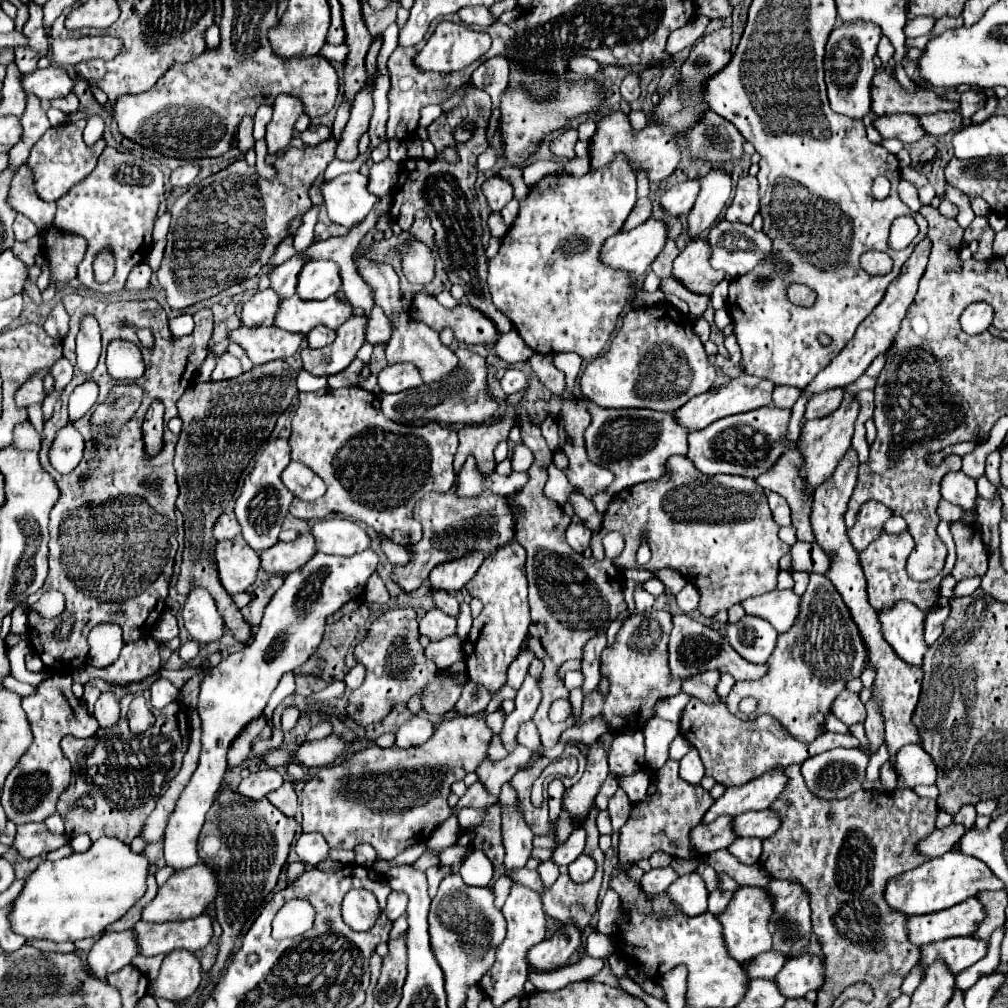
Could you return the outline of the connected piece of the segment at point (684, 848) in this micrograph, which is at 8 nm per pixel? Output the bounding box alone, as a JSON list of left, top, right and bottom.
[618,759,714,865]

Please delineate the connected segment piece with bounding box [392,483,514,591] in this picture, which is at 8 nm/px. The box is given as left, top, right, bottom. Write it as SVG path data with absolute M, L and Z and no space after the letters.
M456 483L448 493L426 493L414 507L416 521L422 523L424 535L420 543L412 545L412 559L406 565L394 567L392 581L400 585L404 591L414 591L422 585L422 581L430 575L430 571L472 549L482 549L484 553L492 553L496 545L504 541L512 541L512 515L506 505L506 499L494 493L482 493L474 499L460 499L456 497Z

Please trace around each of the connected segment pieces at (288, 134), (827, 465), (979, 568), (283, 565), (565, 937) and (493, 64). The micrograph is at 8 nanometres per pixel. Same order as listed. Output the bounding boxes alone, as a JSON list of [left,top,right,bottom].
[[266,95,304,155],[798,393,860,491],[952,521,988,581],[260,535,314,575],[526,925,582,971],[472,57,508,140]]

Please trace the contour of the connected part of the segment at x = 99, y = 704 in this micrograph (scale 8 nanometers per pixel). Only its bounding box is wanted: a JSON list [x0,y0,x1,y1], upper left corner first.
[94,691,120,729]

